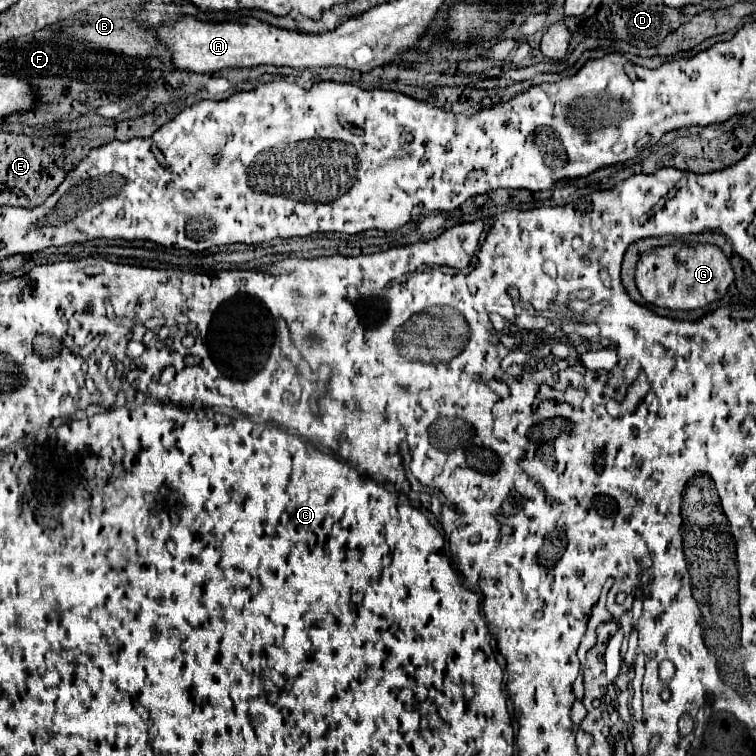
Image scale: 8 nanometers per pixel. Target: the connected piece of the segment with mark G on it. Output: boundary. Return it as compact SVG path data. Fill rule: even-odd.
M696 243L692 247L686 245L668 245L668 247L652 247L646 253L640 255L638 265L636 265L636 287L640 295L656 307L666 307L666 309L698 309L704 307L712 301L718 301L726 295L730 283L734 281L734 271L730 267L728 257L724 251L716 245L710 243Z

